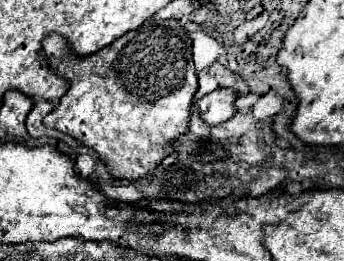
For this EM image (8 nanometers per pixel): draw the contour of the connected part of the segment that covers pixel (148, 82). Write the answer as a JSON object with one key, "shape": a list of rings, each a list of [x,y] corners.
{"shape":[[[146,21],[138,29],[128,31],[102,51],[88,57],[76,57],[70,51],[70,45],[64,43],[64,39],[56,33],[48,35],[42,41],[42,47],[48,55],[50,69],[70,83],[66,95],[60,99],[60,105],[44,117],[42,123],[46,127],[58,129],[74,137],[82,145],[94,149],[110,175],[116,179],[136,181],[142,175],[150,173],[164,157],[168,157],[176,149],[176,141],[188,129],[190,107],[194,103],[194,91],[198,87],[192,61],[192,41],[178,21]]]}

